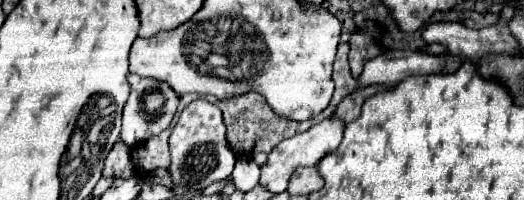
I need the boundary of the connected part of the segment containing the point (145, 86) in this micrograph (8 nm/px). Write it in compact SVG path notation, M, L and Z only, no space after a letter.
M129 74L129 82L131 82L131 94L129 94L129 100L127 100L125 110L123 110L121 140L129 146L137 146L137 144L149 140L151 136L163 132L165 128L169 128L169 124L177 112L179 98L165 82L141 78L137 74Z

